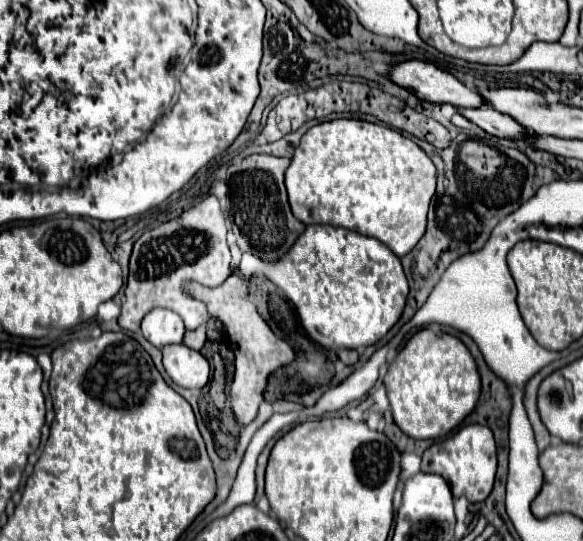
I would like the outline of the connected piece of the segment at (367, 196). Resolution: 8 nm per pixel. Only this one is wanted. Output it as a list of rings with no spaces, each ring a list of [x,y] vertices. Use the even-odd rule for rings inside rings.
[[[334,119],[318,123],[302,135],[284,181],[290,209],[304,225],[320,223],[346,227],[382,241],[398,257],[404,257],[426,231],[426,213],[436,191],[436,167],[412,139],[390,127],[358,119]]]

